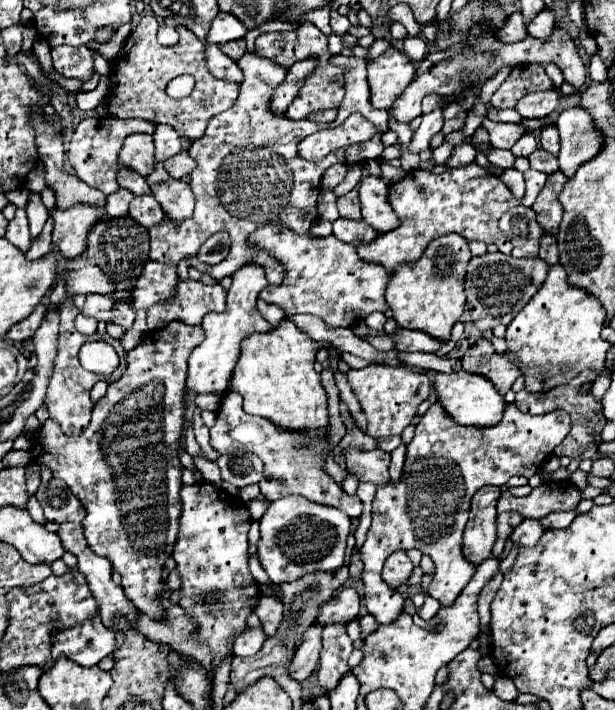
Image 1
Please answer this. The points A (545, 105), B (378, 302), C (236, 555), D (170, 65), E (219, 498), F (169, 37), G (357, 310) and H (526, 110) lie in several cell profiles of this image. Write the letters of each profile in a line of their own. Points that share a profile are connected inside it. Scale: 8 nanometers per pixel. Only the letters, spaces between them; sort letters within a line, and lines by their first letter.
A H
B G
C E
D
F

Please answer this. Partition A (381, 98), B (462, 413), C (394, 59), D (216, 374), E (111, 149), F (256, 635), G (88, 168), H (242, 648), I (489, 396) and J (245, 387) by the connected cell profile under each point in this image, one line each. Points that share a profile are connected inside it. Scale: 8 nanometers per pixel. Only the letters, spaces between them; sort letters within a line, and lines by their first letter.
A C
B I
D
E G
F H
J

